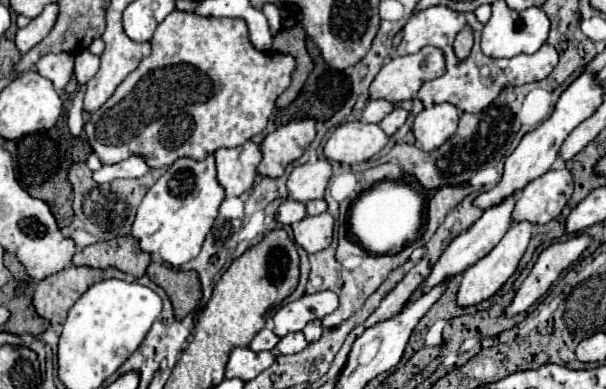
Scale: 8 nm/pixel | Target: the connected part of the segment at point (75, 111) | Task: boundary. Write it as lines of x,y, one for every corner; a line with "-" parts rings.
82,85
82,87
74,93
74,97
72,97
72,109
70,109
70,113
68,113
68,127
70,127
70,133
72,133
74,137
78,137
80,131
82,131
82,127
84,127
84,121
82,121
82,97
84,97
84,87
86,87
86,85

